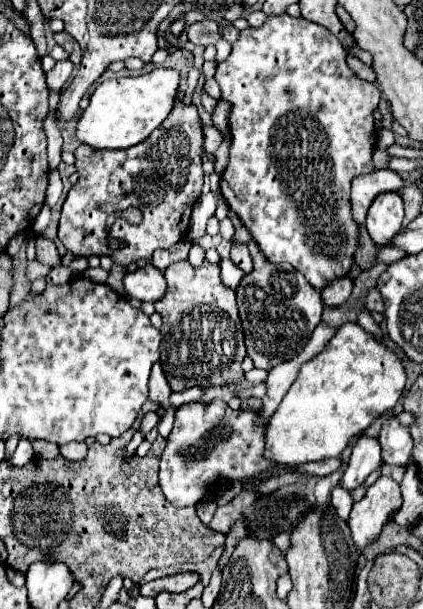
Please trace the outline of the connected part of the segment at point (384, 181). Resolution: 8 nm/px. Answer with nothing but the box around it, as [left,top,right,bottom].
[352,169,404,225]

